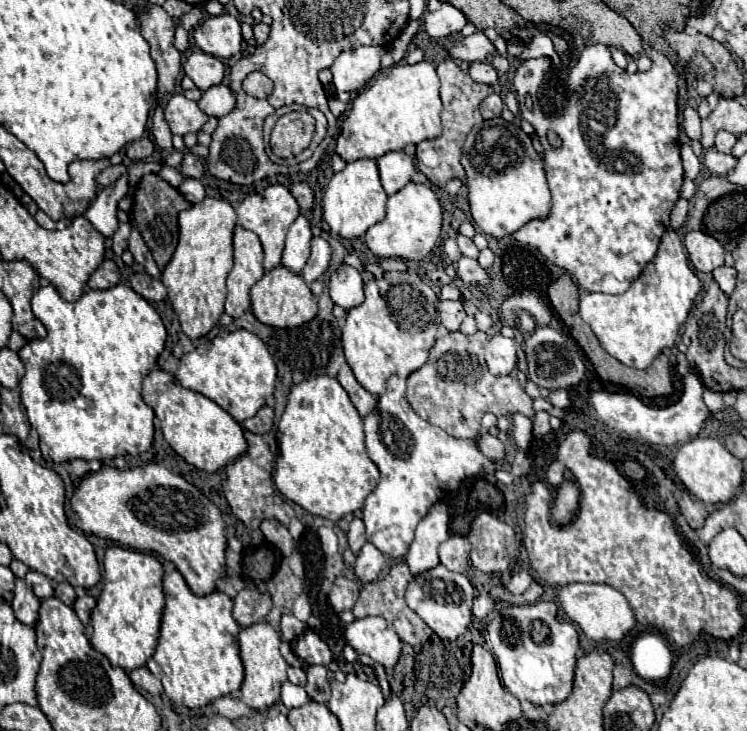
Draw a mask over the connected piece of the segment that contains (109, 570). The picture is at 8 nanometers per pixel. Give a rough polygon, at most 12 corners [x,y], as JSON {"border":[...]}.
{"border":[[110,546],[90,644],[112,666],[154,654],[164,566]]}

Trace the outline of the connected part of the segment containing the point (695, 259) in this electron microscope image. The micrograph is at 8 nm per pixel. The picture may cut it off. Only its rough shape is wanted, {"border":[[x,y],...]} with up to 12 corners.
{"border":[[688,232],[684,246],[700,272],[724,264],[722,244],[704,232]]}

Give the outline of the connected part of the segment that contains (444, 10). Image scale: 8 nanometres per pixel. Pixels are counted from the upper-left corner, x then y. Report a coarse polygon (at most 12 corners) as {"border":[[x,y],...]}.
{"border":[[444,2],[424,16],[430,38],[446,38],[460,32],[466,16]]}

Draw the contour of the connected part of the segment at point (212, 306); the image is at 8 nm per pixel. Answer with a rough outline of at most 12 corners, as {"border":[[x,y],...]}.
{"border":[[206,196],[178,214],[162,272],[188,338],[224,312],[236,212]]}

